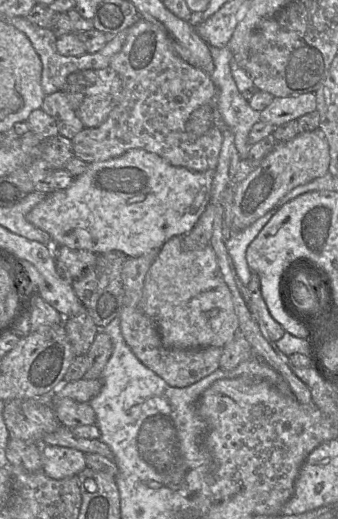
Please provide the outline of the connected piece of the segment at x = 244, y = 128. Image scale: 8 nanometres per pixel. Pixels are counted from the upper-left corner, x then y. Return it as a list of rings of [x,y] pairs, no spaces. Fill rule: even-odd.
[[[210,46],[209,51],[215,66],[211,75],[217,88],[215,106],[228,130],[234,134],[240,159],[247,159],[252,145],[249,133],[260,121],[260,112],[250,107],[237,88],[230,67],[233,60],[231,50],[227,46],[223,48]]]

